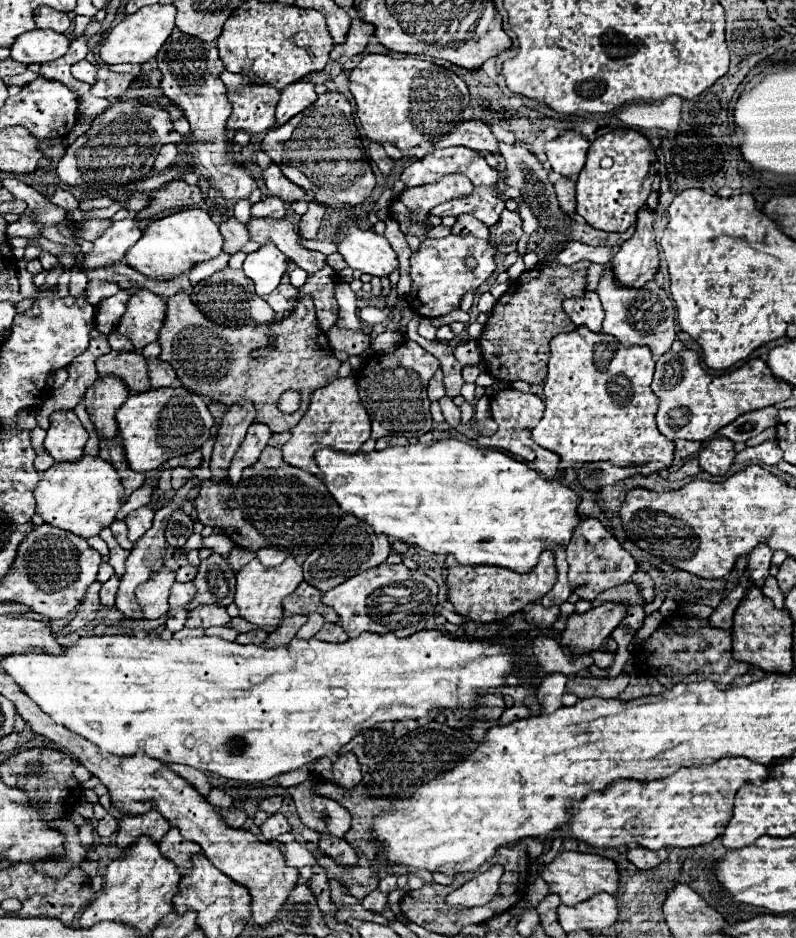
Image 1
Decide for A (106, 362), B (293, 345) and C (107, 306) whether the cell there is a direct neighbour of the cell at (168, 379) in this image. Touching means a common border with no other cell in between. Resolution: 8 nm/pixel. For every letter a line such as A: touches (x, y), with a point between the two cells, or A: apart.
A: touches (147, 373)
B: touches (171, 366)
C: apart

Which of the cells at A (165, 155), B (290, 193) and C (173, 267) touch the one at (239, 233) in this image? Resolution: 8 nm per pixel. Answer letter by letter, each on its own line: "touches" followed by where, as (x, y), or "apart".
A: apart
B: apart
C: touches (222, 235)

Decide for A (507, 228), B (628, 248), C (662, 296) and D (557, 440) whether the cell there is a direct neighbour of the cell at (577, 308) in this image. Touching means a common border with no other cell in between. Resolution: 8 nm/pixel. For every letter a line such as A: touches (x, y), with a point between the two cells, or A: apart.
A: apart
B: apart
C: touches (602, 309)
D: touches (589, 328)

